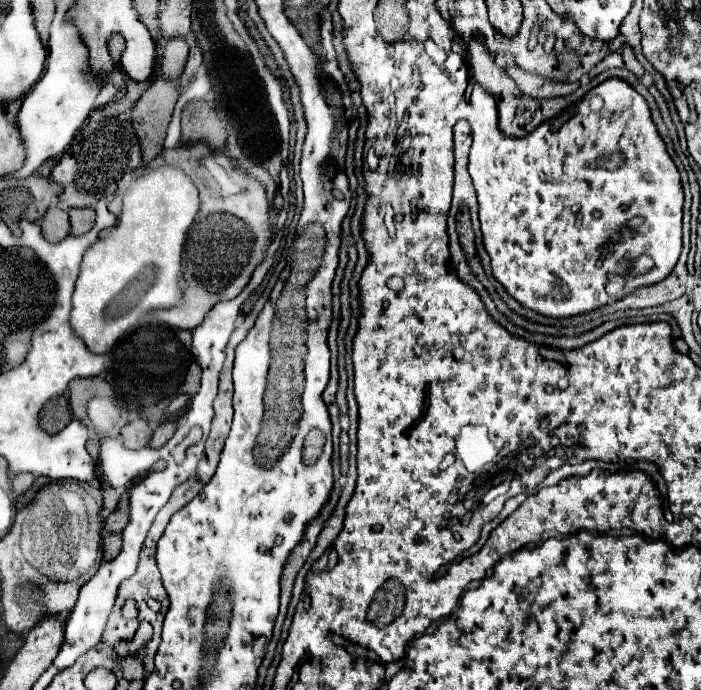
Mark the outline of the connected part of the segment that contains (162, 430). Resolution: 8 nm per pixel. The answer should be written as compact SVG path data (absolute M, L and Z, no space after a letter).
M167 420L167 422L163 422L163 424L155 430L155 434L153 434L149 446L153 446L153 448L161 448L161 446L175 434L175 428L177 428L175 420Z

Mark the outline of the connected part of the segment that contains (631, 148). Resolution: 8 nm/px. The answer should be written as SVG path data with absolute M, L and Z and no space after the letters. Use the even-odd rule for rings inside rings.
M609 78L589 90L583 100L565 110L565 122L557 130L547 120L521 138L505 134L473 138L469 174L475 182L479 202L497 202L497 208L503 208L503 218L495 218L493 212L491 216L479 216L483 244L491 256L495 278L517 302L523 300L523 306L541 314L583 314L609 304L609 294L605 292L609 270L601 266L601 246L607 246L605 254L613 254L615 258L633 260L641 254L653 258L655 266L643 276L629 278L629 282L663 280L681 254L683 188L679 170L665 150L645 98L621 78ZM593 98L603 100L599 110L591 108ZM573 206L579 206L579 212L573 214ZM595 212L601 212L601 216L595 218ZM637 216L643 218L643 224L623 234L617 242L611 242L616 232Z

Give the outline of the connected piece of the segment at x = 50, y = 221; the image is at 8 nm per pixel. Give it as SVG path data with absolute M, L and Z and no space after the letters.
M53 204L45 218L41 220L41 228L43 228L43 236L49 240L49 242L59 242L63 240L69 232L71 232L71 224L69 224L69 214L67 210L63 210L61 206Z

